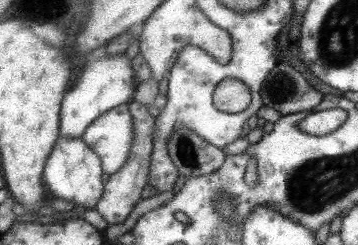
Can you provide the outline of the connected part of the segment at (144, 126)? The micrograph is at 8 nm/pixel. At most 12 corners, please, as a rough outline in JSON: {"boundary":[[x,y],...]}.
{"boundary":[[126,104],[133,145],[109,175],[94,210],[108,226],[125,221],[147,183],[149,135],[146,105]]}

